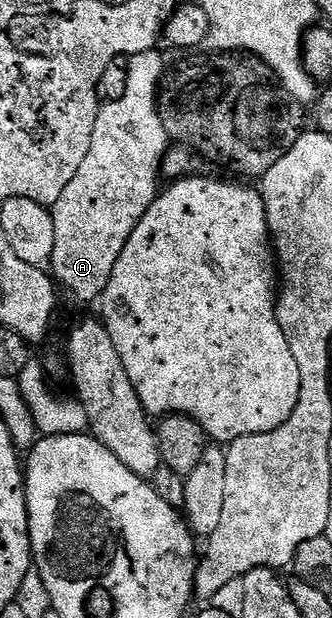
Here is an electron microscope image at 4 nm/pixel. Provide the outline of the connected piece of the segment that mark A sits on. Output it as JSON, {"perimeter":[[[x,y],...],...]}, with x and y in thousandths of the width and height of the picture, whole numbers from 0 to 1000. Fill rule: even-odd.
{"perimeter":[[[464,79],[392,89],[377,155],[295,173],[268,252],[256,252],[232,285],[208,291],[196,311],[151,335],[160,377],[172,380],[151,442],[193,471],[202,468],[250,489],[295,490],[307,484],[352,414],[364,414],[389,382],[401,382],[401,369],[413,369],[485,307],[485,264],[503,251],[509,225],[479,193],[479,141],[497,118],[479,86]]]}

